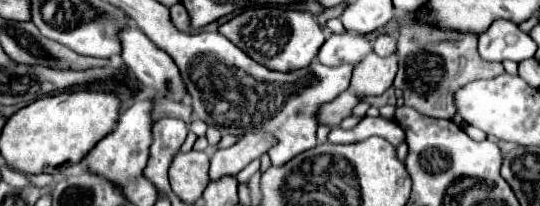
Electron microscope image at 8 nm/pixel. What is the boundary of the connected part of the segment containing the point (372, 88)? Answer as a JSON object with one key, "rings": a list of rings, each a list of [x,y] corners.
{"rings":[[[370,52],[354,68],[354,74],[350,80],[350,90],[354,90],[358,100],[364,100],[368,96],[380,96],[392,86],[396,70],[398,70],[396,54],[392,54],[388,58],[380,58],[374,52]]]}

